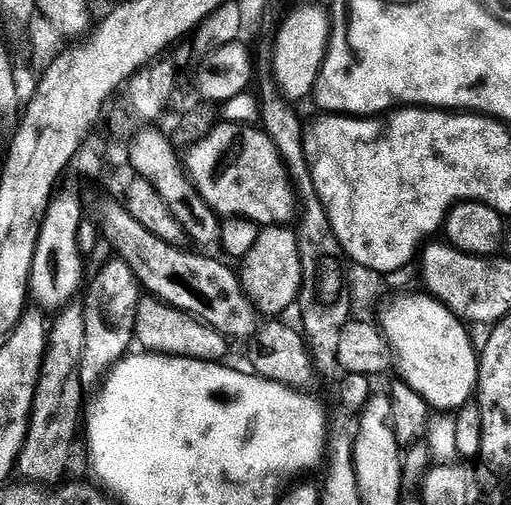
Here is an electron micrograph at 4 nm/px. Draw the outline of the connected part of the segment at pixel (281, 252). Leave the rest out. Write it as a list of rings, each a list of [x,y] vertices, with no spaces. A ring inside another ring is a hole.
[[[264,226],[258,234],[258,242],[254,242],[250,252],[243,258],[238,268],[240,282],[244,291],[251,297],[253,304],[265,317],[276,318],[283,308],[297,303],[302,283],[302,262],[299,260],[298,242],[295,231],[291,227]]]

